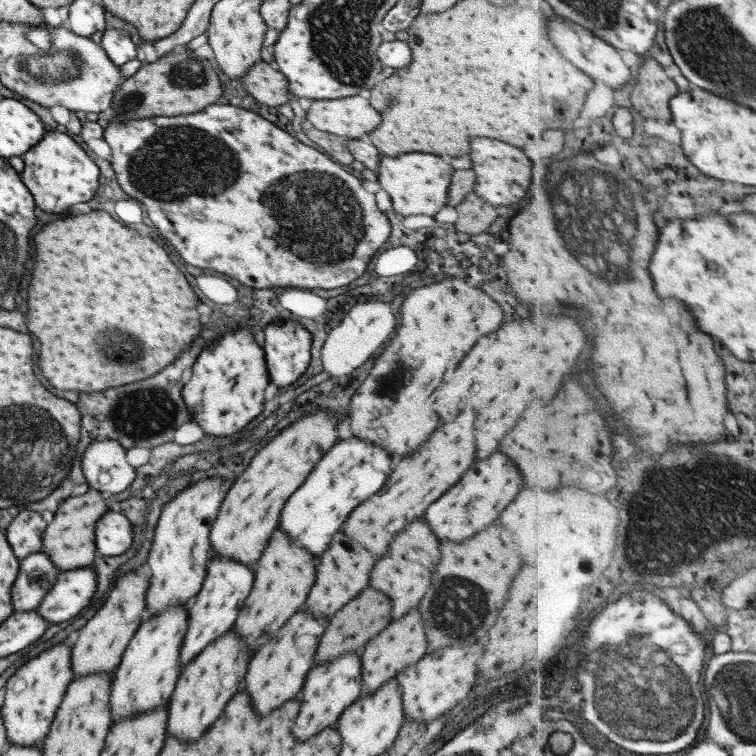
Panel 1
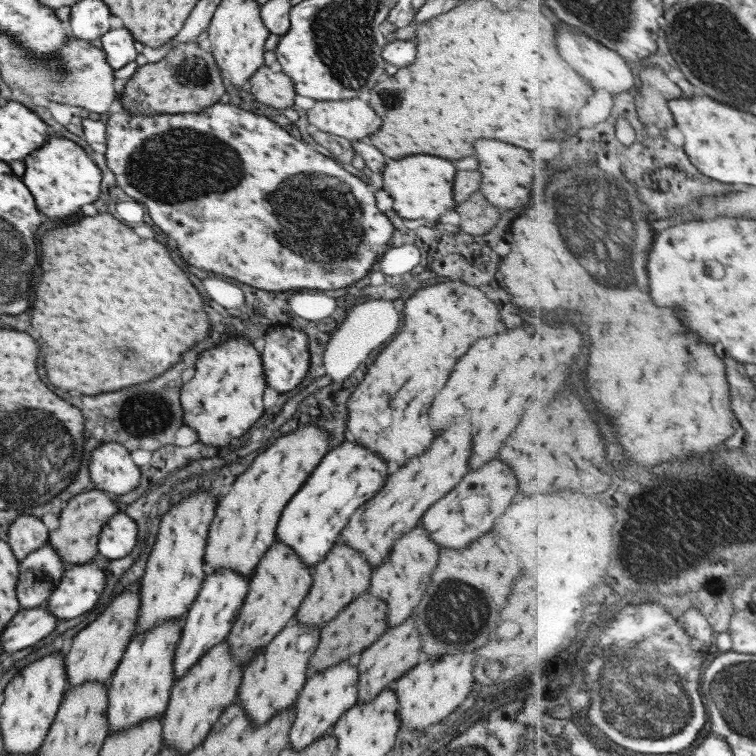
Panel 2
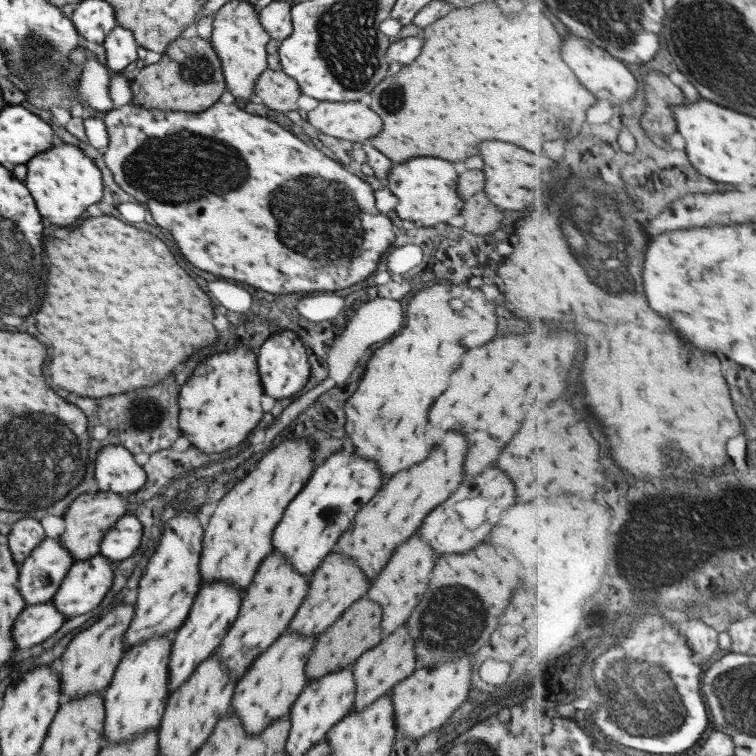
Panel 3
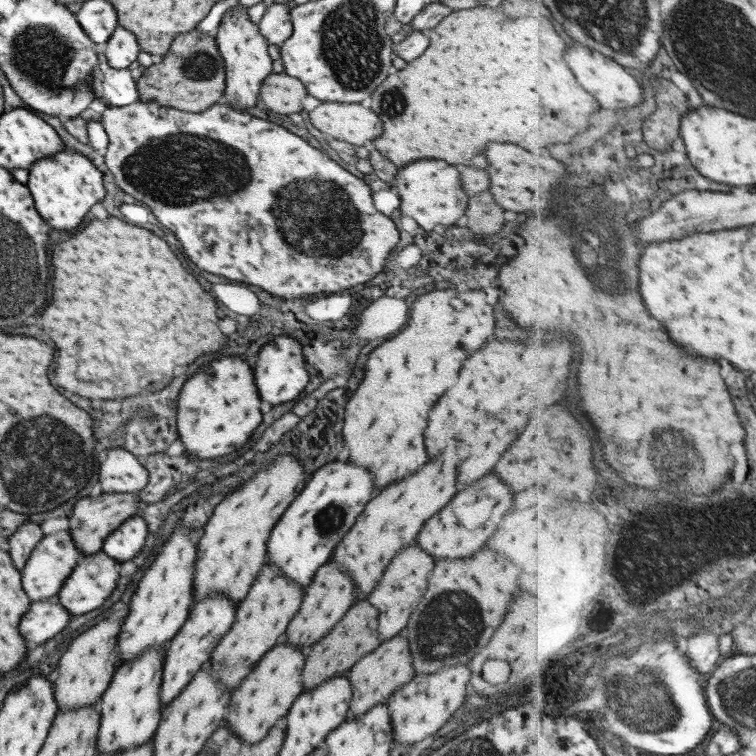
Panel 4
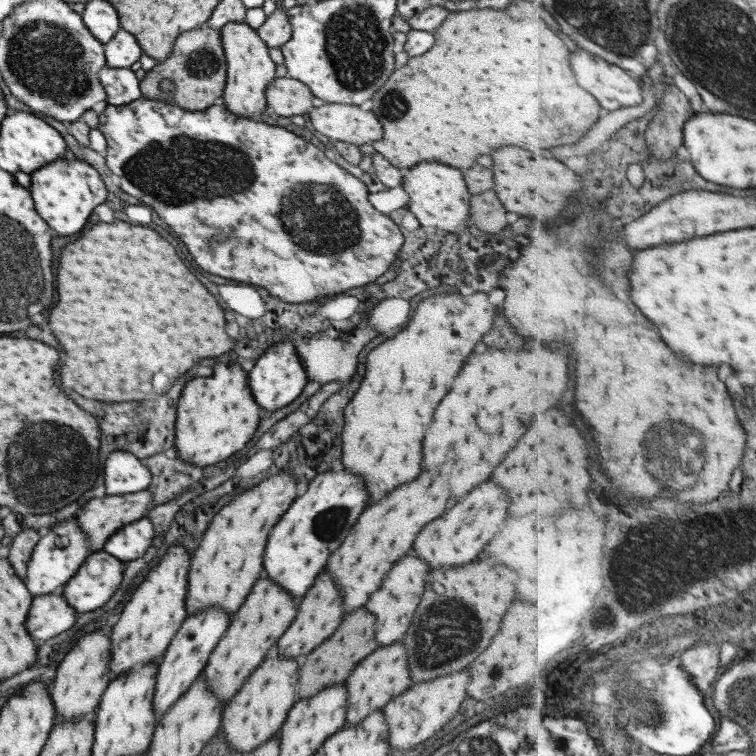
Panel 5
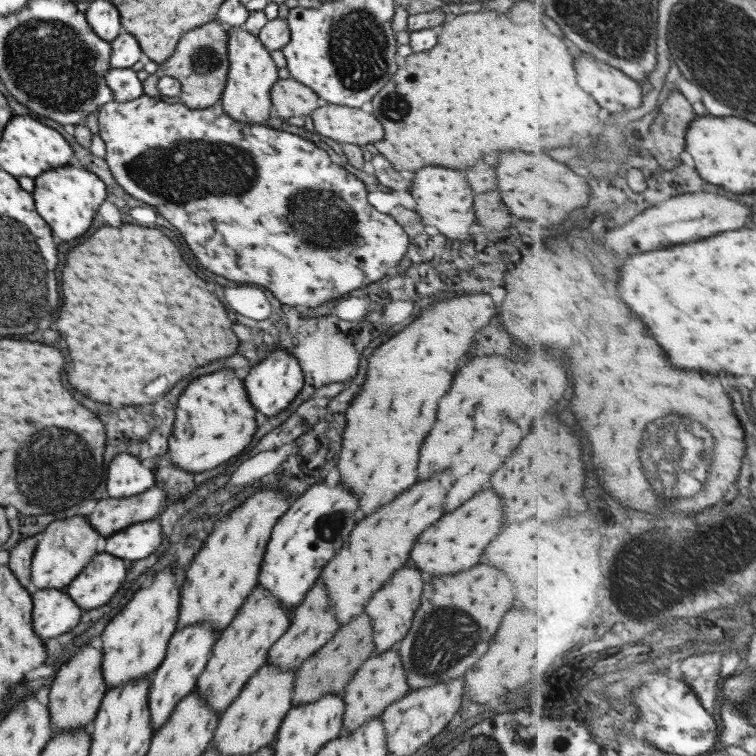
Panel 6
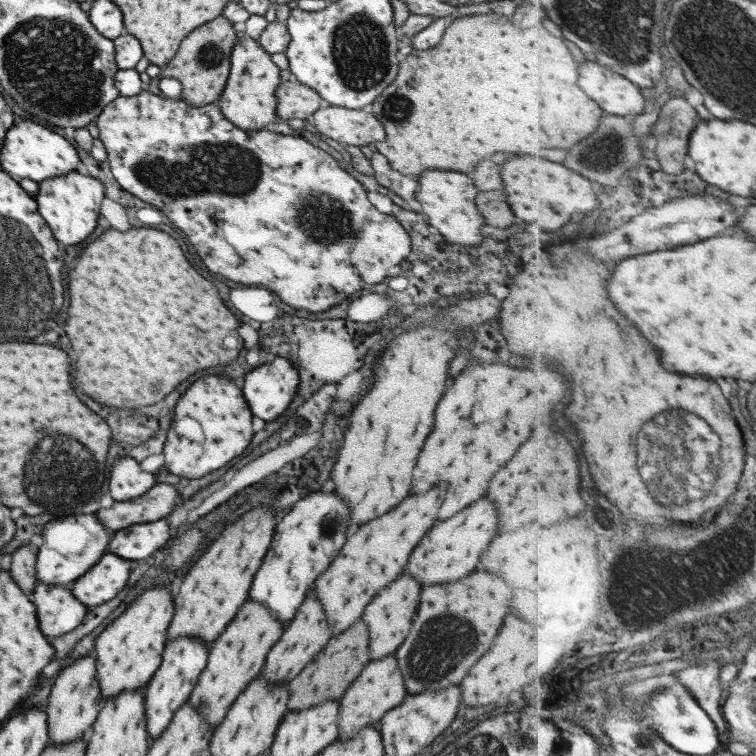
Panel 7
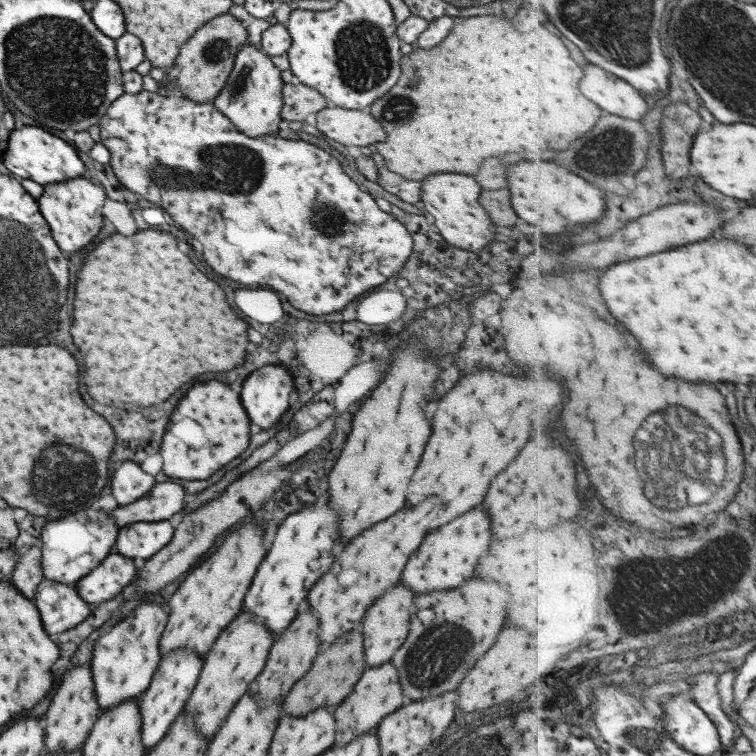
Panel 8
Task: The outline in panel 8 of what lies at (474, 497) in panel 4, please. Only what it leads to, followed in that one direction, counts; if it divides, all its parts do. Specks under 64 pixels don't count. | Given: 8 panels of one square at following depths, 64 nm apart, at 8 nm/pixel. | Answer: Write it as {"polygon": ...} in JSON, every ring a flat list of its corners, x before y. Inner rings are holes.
{"polygon":[[476,508,472,512,466,512,462,520,456,518,424,538,418,552,410,556,402,572,402,582,410,586,416,596,432,590,456,588,474,574,474,568,480,556,488,550,488,544,490,544,490,516,486,516,486,510]]}

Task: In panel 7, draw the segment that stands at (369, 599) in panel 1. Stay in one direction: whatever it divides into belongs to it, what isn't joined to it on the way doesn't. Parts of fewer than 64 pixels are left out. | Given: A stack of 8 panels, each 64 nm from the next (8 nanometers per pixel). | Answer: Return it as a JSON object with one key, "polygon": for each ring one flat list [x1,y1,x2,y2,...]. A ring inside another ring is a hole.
{"polygon":[[360,618,345,631,332,636,325,648,290,681,288,710,301,711,327,700,339,701,370,658,369,630]]}

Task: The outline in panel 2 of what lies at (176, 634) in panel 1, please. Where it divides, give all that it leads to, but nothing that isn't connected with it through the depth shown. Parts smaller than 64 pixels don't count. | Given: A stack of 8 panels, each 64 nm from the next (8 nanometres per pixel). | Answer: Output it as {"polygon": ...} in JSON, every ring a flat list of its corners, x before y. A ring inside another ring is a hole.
{"polygon":[[184,618,170,619,134,635,131,639,118,668,108,682,107,717,110,733,132,729,154,717,162,718,176,681,174,653,181,637,183,623]]}

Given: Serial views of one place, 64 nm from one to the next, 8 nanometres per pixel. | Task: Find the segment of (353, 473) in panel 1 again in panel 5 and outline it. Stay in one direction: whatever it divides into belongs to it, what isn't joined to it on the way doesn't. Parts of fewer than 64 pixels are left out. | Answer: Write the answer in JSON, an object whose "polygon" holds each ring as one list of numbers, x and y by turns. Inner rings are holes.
{"polygon":[[344,468,317,474,272,528,263,558,265,577,284,587,295,600,300,600,325,570,330,555,350,534,354,522,364,512,366,500,368,492,360,476,354,476]]}

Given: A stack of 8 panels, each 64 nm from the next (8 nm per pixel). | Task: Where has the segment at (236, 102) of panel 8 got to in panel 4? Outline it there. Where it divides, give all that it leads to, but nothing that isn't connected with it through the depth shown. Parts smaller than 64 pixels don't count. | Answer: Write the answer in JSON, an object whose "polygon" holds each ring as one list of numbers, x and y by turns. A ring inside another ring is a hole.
{"polygon":[[236,5,226,13,217,28,216,41,225,67,225,94,228,105,241,111,259,103,259,90,266,76,272,74,272,60,267,52,268,41,260,32,259,26,250,20,244,5]]}

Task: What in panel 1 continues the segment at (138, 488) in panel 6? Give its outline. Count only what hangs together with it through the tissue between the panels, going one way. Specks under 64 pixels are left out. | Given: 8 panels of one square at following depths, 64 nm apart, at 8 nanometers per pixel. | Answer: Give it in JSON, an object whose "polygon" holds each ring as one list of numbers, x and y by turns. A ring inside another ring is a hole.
{"polygon":[[112,439,92,441,86,447,81,465,91,489,116,494,133,483,136,469,127,463,126,451]]}

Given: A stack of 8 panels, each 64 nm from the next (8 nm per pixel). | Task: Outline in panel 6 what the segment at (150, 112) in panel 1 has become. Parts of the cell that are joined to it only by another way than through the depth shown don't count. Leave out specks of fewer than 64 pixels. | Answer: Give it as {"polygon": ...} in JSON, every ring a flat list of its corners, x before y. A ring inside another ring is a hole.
{"polygon":[[217,20,206,23,200,28,194,28,192,32,185,32,169,60,159,64,158,70,143,81,143,94,161,97,156,87,157,81,162,76,172,76,181,84,181,93,176,102,182,102,191,109,208,108,218,103,228,80,228,40,230,40,228,26]]}

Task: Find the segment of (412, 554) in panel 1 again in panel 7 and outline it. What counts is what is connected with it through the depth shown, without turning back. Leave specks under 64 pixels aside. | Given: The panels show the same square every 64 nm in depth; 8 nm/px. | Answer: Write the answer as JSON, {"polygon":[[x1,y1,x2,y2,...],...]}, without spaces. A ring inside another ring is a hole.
{"polygon":[[410,574,398,576,394,584,388,584,386,590,378,592,376,596,366,605,362,618,365,620,369,630,370,660,380,660,386,656,394,655,399,646,404,642,410,626,412,616,417,612,421,587]]}

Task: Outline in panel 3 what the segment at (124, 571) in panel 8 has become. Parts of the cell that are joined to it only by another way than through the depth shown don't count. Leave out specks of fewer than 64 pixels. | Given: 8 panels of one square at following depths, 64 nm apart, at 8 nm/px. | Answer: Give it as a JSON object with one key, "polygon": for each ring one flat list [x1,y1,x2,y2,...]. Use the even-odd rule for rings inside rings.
{"polygon":[[102,554,76,561,66,573,51,602,66,617,96,608,112,587,112,561]]}

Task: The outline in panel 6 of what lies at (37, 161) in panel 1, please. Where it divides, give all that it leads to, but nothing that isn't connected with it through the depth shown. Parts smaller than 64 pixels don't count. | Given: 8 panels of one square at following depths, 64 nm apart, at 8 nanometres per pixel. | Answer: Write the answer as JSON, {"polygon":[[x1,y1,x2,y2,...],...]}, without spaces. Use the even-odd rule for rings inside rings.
{"polygon":[[73,163,66,168,56,168,52,172,42,173,34,179,33,199,37,213,54,230,60,240,74,240,92,226,96,210,107,199,104,181,86,168]]}

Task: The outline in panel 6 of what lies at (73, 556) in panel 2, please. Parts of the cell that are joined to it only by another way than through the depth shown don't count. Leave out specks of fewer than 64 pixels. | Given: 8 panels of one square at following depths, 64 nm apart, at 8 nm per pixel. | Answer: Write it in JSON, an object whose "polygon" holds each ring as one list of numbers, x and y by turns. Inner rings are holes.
{"polygon":[[152,486,152,488,146,490,146,492,141,492,139,495,121,499,109,496,107,499,98,500,94,511,91,514,88,514,86,519,90,521,90,525,92,525,103,538,107,538,131,525,157,519,160,515,159,512,170,504,166,495,165,488]]}

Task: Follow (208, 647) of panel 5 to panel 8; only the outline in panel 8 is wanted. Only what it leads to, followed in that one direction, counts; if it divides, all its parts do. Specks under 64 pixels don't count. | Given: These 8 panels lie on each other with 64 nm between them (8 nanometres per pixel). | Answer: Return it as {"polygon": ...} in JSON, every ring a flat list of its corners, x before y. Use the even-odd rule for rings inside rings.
{"polygon":[[182,650,174,654,170,652,170,656,161,657,161,663,152,677,149,688,139,699,142,715,141,737,146,751,162,740,177,716,184,710,204,663,205,659,196,656,190,650]]}

